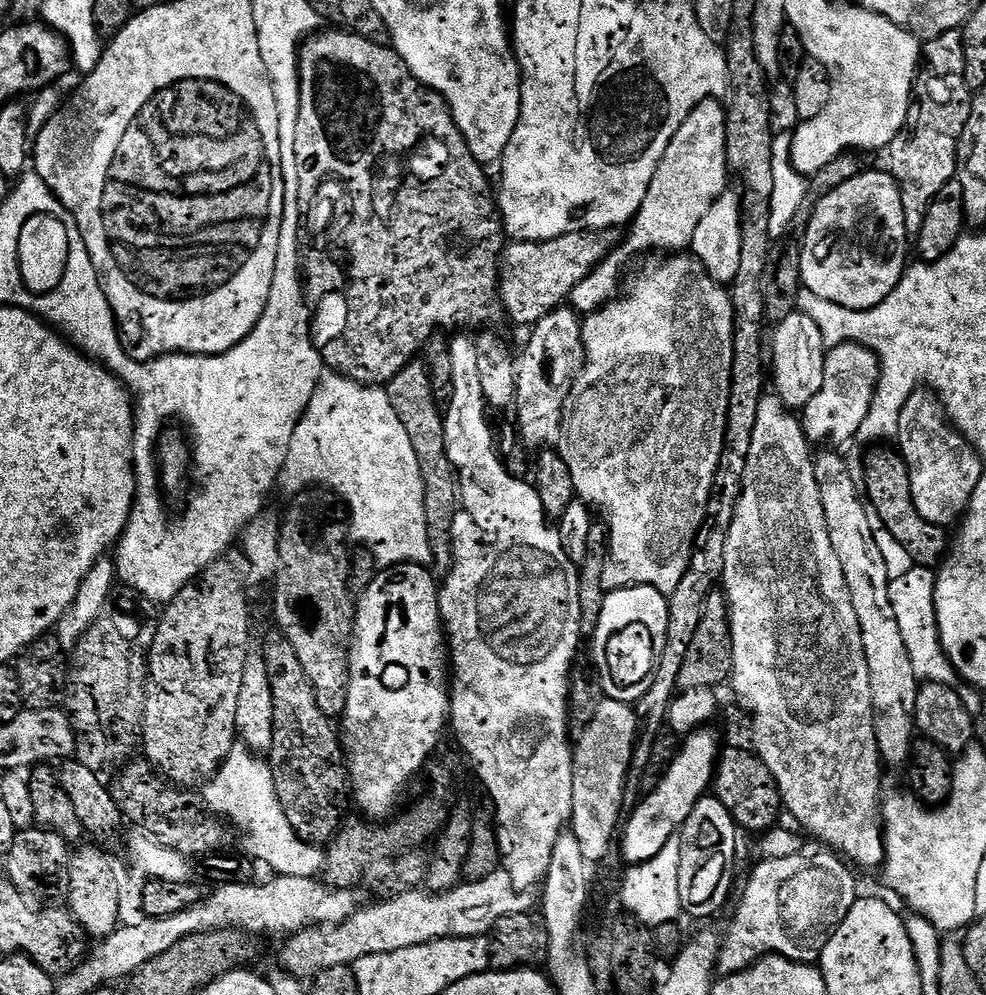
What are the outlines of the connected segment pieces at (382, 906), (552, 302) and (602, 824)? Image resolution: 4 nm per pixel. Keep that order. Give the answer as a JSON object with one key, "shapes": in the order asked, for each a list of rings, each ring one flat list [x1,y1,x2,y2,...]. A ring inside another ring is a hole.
{"shapes":[[[501,870,490,874,490,878,482,878,482,882,473,884,461,882,449,892,431,893,427,890,413,890,381,899,373,908,363,906,356,913,346,918,341,924,304,928,300,932,291,933,287,937,284,949,280,952,280,960,284,963,283,971,289,976,297,978,315,978,322,970,330,970,330,966,355,965,357,960,373,956,374,954,386,954,394,950,406,950,410,946,429,944,435,940,445,940,455,936,482,936,491,933,497,922,503,916,510,914,522,914,532,912,532,896,528,892,519,892,512,876,507,870]],[[602,228,599,232,575,232,553,240,509,243,500,261,498,300,502,312,516,324,534,326,549,312,561,307,571,297,572,291,605,263,612,247,621,243,620,234,615,228]],[[605,698,598,706,598,714,589,724,583,725,584,732,574,744,574,806,570,830,582,846,586,858,603,862,612,848,612,839,617,839,622,824,620,811,626,808,624,787,632,767,632,751,638,735,636,709,620,698]]]}

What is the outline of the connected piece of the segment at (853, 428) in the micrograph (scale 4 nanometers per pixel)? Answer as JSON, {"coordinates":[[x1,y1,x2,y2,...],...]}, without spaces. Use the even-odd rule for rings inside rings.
{"coordinates":[[839,344,825,353,823,384,802,410,800,421,809,443,830,440,844,444,859,435,880,380,880,360,860,344]]}

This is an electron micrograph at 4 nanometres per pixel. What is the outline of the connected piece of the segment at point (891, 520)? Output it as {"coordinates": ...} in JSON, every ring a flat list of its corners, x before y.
{"coordinates":[[876,446,871,449,872,452,868,456,868,461,864,464,864,492,876,515,876,518,882,521,886,530,890,531,891,537,897,539,900,546,905,547,906,554,910,555,912,563,915,567,931,568,937,567,943,558,947,555,950,546,950,536,946,534,947,529,941,525,932,524,926,522,924,518,919,514,917,507,913,502,913,491,910,488,909,470,906,466,903,456,899,451,892,446]]}

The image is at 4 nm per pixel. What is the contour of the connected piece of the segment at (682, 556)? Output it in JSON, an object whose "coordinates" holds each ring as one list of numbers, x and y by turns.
{"coordinates":[[672,254,660,259,664,260,658,261,656,268,648,268,633,278,624,300,613,299,597,308,595,312,583,317,580,333,584,339,584,366,573,382,570,394,564,403,558,451,560,457,566,462,566,466,570,466,577,497,593,509,605,508,609,518,612,519,610,551,602,574,602,586,605,593,619,588,647,586,653,593,667,598,674,594,674,590,678,590,678,582,682,582,692,561,692,549,696,547,696,536,705,522,708,499,712,493,722,446,726,438,726,418,730,406,730,382,734,366,736,315,732,305,731,291,719,280,715,280,704,269,704,263,697,260,695,256]]}

